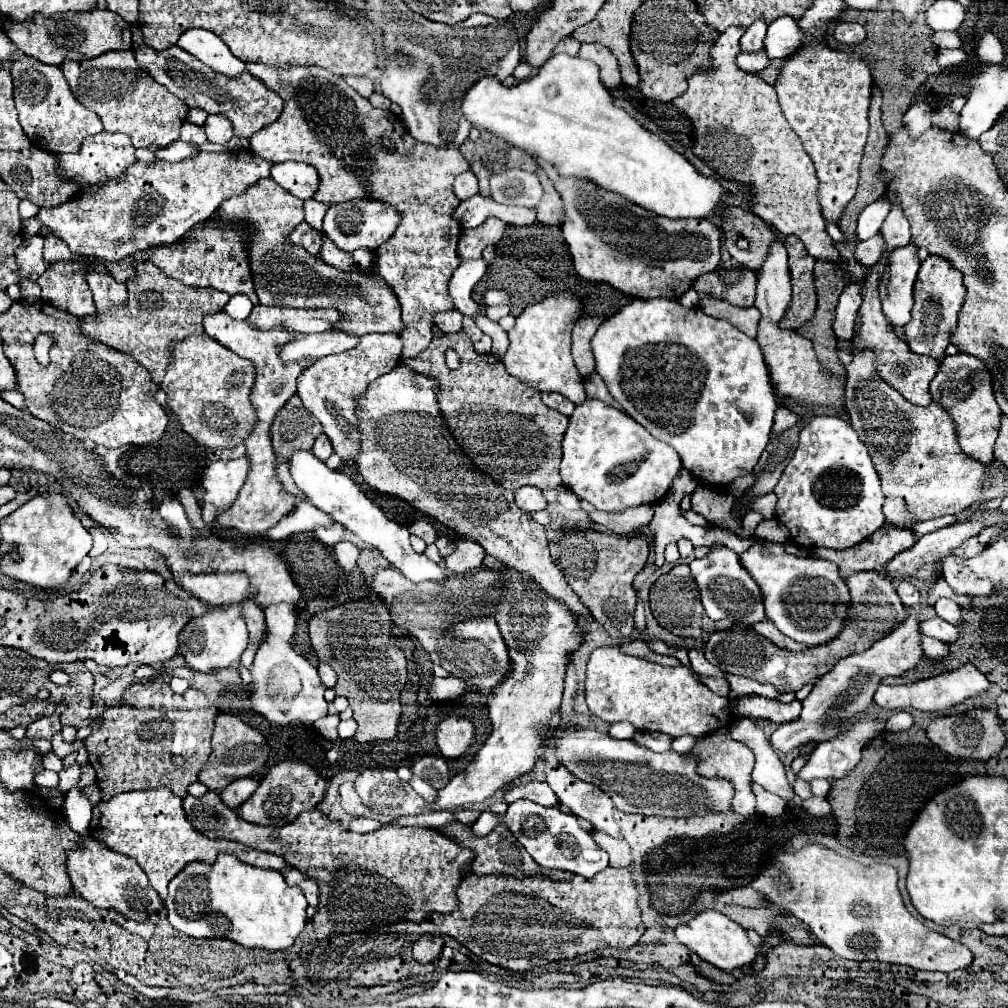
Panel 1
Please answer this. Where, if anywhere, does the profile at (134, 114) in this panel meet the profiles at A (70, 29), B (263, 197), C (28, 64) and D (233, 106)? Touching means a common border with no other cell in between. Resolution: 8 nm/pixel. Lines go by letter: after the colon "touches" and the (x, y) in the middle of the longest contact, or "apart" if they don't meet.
A: touches (95, 57)
B: apart
C: touches (80, 101)
D: touches (157, 81)

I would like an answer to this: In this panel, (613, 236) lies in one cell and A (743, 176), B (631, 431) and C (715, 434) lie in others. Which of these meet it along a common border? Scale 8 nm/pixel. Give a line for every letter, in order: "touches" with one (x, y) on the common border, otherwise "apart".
A: apart
B: apart
C: touches (657, 297)

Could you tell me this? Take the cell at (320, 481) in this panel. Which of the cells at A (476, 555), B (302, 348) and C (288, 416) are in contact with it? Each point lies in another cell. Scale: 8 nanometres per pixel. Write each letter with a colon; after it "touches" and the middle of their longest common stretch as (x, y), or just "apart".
A: touches (445, 568)
B: apart
C: touches (298, 450)

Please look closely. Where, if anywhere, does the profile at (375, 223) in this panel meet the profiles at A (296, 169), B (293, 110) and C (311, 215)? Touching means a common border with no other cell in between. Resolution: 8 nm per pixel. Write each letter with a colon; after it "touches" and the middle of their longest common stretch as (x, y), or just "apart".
A: apart
B: touches (376, 201)
C: touches (323, 218)

